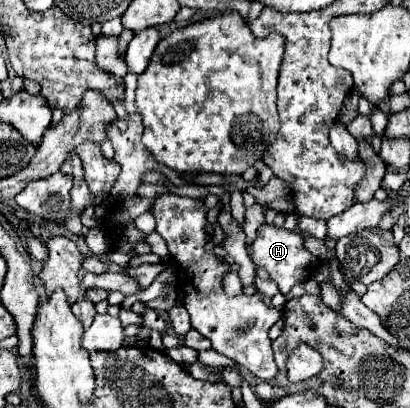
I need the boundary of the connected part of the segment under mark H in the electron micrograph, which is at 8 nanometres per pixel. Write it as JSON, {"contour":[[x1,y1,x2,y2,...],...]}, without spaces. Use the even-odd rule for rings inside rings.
{"contour":[[264,223,258,229,258,237,252,243,252,261,256,263,256,267,264,267,270,275,270,279,278,285,282,295,288,295,288,291,302,281,308,281,314,277,318,263,316,257,304,247,304,239,298,233,286,231,284,227,276,227,276,225,268,225]]}

